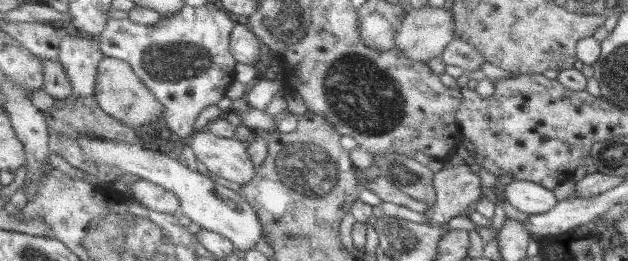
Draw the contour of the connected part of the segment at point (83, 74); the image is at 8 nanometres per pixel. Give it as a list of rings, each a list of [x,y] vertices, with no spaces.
[[[62,35],[61,60],[63,67],[73,80],[75,95],[96,95],[99,67],[105,59],[101,47],[89,37]]]

